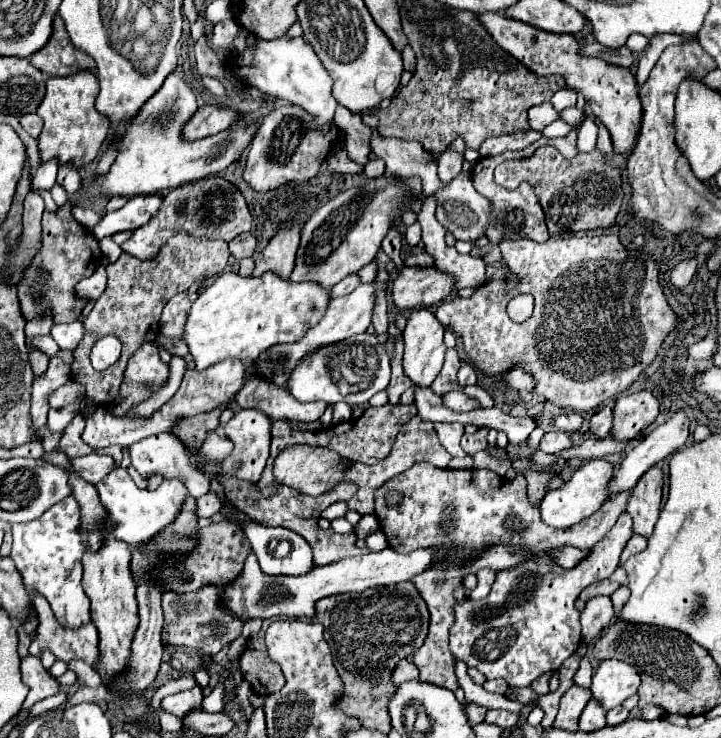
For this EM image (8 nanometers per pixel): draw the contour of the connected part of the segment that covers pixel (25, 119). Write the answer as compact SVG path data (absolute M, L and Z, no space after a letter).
M26 114L20 118L20 124L24 126L24 130L32 136L32 138L38 138L40 132L42 132L42 120L38 114Z

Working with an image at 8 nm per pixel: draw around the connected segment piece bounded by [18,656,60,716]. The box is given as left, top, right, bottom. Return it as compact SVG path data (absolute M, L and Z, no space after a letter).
M28 656L22 660L22 680L26 682L26 686L30 688L22 710L18 712L18 716L26 710L30 710L38 700L44 700L48 696L54 696L60 690L60 684L48 674L48 670L42 666L42 662L34 656Z

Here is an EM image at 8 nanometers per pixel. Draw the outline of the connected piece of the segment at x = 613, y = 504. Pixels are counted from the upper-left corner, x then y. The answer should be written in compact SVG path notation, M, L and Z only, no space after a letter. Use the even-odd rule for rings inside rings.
M420 462L410 470L398 474L394 480L388 480L384 486L376 490L376 518L380 522L380 530L384 530L388 544L396 552L414 552L418 548L436 548L438 560L426 568L426 572L414 576L412 584L418 588L420 596L428 604L430 610L430 630L418 652L414 652L414 666L420 670L420 680L430 682L448 690L458 690L458 678L454 672L456 656L450 652L448 636L450 624L454 624L454 592L462 588L464 578L462 570L468 568L478 556L482 556L484 548L492 548L494 544L526 544L526 548L558 548L562 544L590 550L598 540L606 536L606 532L614 526L620 512L626 510L630 492L620 492L610 496L598 514L588 516L586 520L566 528L550 528L540 520L540 506L532 504L528 498L528 482L524 474L518 474L514 482L504 480L492 470L440 470L432 464ZM392 490L402 494L400 504L388 506L384 496Z

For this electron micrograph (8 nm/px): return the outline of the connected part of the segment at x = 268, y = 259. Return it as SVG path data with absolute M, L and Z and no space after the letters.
M302 226L288 228L272 236L272 240L266 244L266 248L256 256L256 268L252 276L260 276L268 270L278 272L282 278L288 278L294 268L294 256L298 252L298 240L302 236Z

